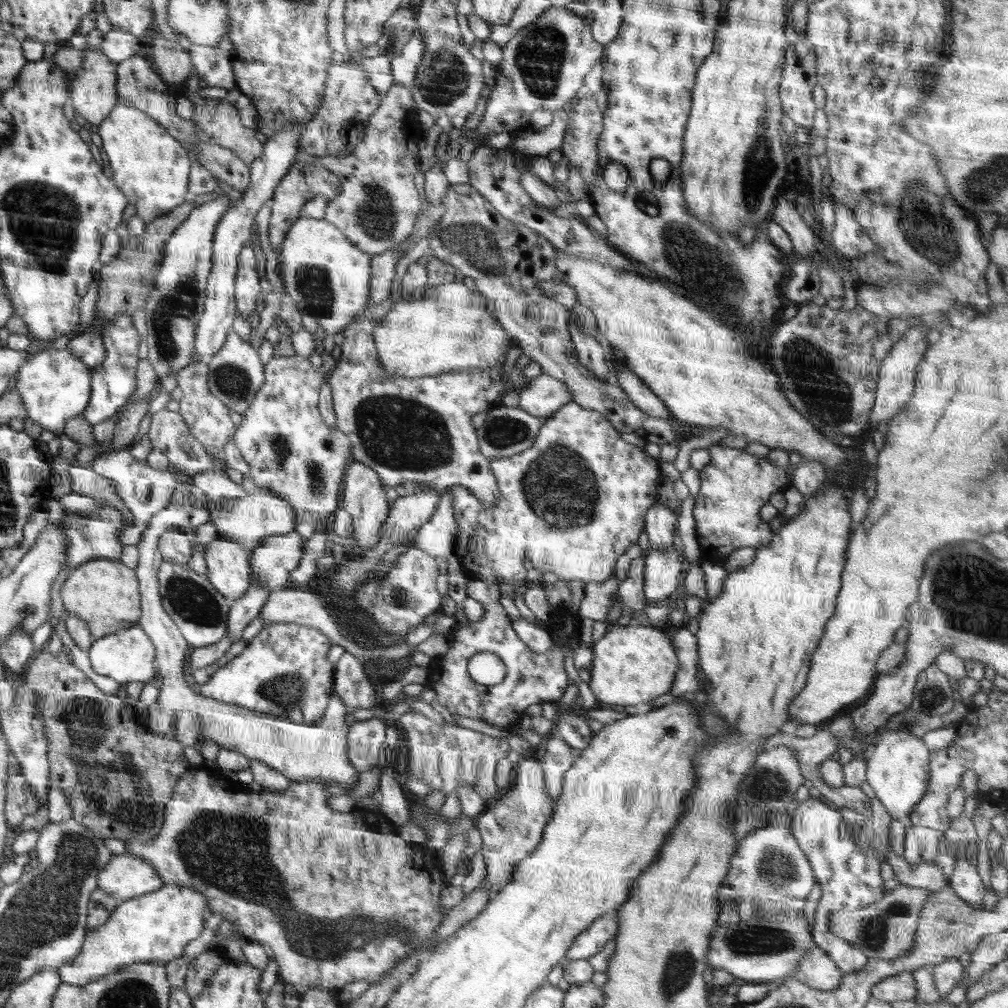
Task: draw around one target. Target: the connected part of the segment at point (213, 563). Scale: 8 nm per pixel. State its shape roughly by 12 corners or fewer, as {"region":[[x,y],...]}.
{"region":[[226,537],[205,548],[206,577],[240,598],[252,576],[248,551]]}

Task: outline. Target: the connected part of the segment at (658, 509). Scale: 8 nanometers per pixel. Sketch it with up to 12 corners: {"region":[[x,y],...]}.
{"region":[[654,503],[645,517],[651,549],[674,543],[678,510]]}

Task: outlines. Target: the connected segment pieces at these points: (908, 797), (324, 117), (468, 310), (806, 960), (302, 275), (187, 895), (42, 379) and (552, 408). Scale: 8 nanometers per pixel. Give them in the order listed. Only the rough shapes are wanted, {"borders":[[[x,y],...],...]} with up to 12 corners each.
{"borders":[[[876,735],[865,780],[907,824],[930,779],[925,742]],[[385,55],[330,64],[298,141],[308,159],[344,158],[393,85]],[[456,281],[374,327],[383,369],[414,378],[504,364],[515,338]],[[816,944],[792,978],[820,990],[836,990],[843,978]],[[298,217],[276,258],[321,334],[369,308],[372,255]],[[164,885],[120,902],[60,966],[88,986],[178,958],[205,929],[206,897]],[[68,349],[14,375],[28,416],[58,434],[82,415],[92,370]],[[542,373],[519,392],[518,406],[550,417],[573,401],[566,385]]]}

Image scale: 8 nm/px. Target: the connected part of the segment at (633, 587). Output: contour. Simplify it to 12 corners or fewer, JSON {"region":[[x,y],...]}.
{"region":[[646,560],[631,562],[627,578],[620,582],[624,622],[632,612],[645,612]]}

